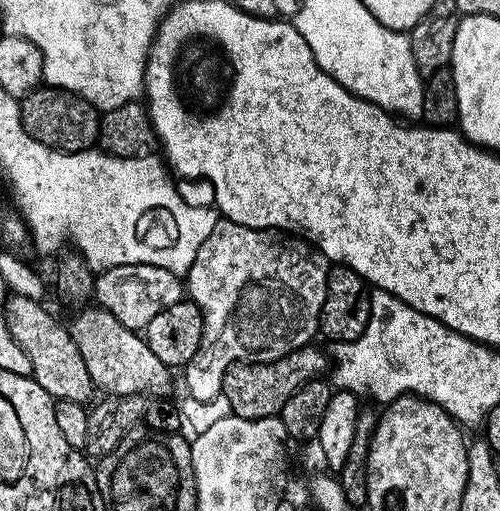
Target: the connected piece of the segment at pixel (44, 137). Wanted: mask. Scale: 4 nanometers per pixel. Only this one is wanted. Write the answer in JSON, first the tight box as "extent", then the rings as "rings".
{"extent":[19,85,101,154],"rings":[[[41,85],[28,91],[19,99],[22,128],[34,140],[46,144],[51,150],[65,150],[73,154],[97,145],[101,111],[91,106],[85,98],[80,98],[68,90],[57,90],[55,86]]]}

